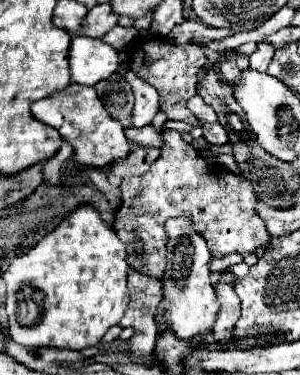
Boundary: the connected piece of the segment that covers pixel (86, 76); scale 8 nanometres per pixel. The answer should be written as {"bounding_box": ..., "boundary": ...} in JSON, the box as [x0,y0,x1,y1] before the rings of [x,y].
{"bounding_box":[69,36,119,86],"boundary":[[[75,36],[69,50],[71,82],[95,86],[119,68],[119,52],[103,40]]]}

